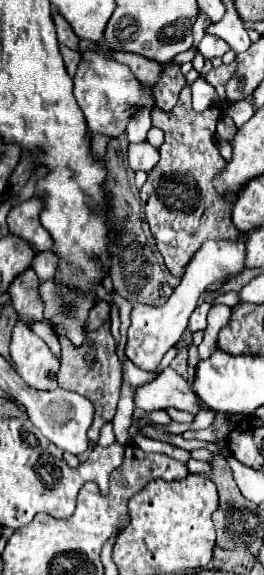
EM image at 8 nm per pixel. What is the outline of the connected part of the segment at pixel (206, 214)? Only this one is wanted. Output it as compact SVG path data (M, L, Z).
M189 86L181 90L179 102L173 110L165 112L153 108L151 112L153 126L165 132L165 142L159 146L159 164L149 172L149 178L141 188L141 204L145 208L145 218L157 242L157 248L169 272L177 278L185 272L185 264L193 258L193 254L205 240L235 240L239 236L239 230L231 220L231 196L217 194L213 186L215 176L219 176L219 172L223 172L223 168L227 166L215 144L215 128L221 114L221 108L195 112L191 106Z

